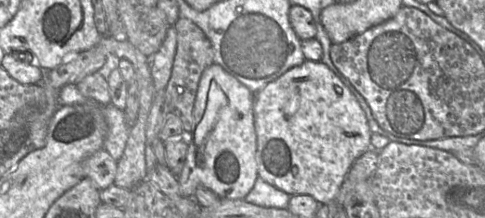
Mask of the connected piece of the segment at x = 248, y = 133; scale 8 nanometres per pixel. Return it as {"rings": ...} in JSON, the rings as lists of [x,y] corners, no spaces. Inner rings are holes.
{"rings":[[[213,63],[201,75],[193,108],[193,133],[188,146],[183,170],[178,177],[181,196],[194,198],[197,188],[206,187],[221,199],[244,200],[258,178],[256,161],[257,138],[254,124],[254,98],[244,84],[226,72],[220,65]]]}

